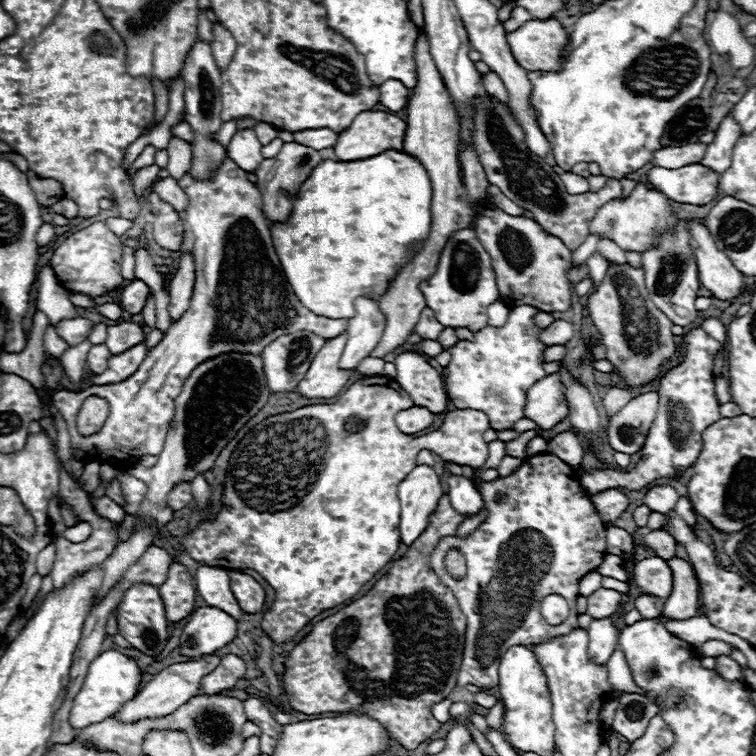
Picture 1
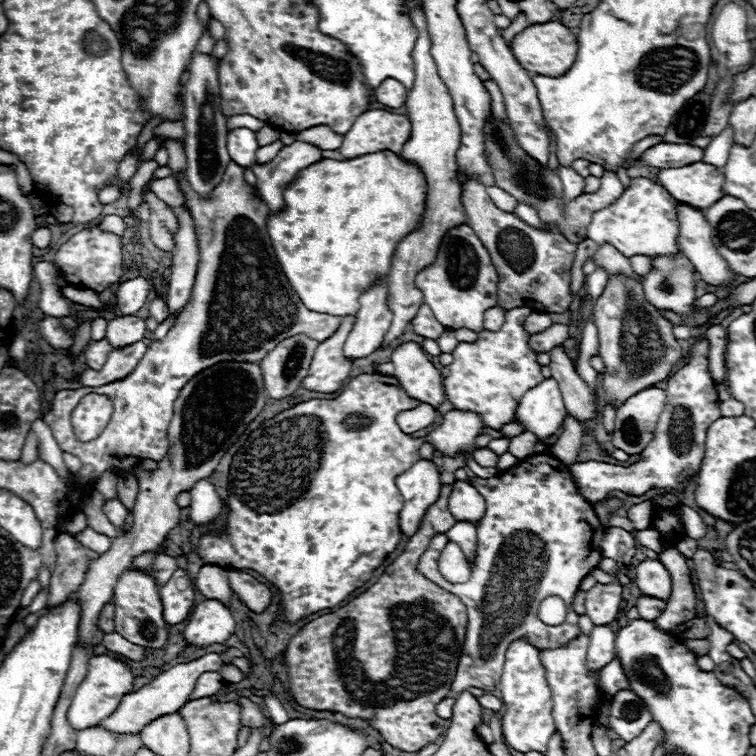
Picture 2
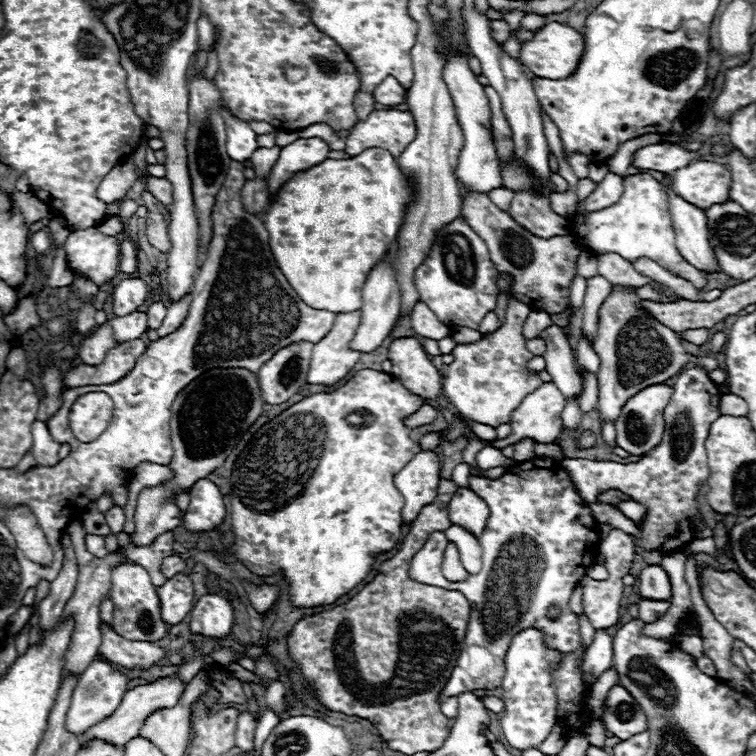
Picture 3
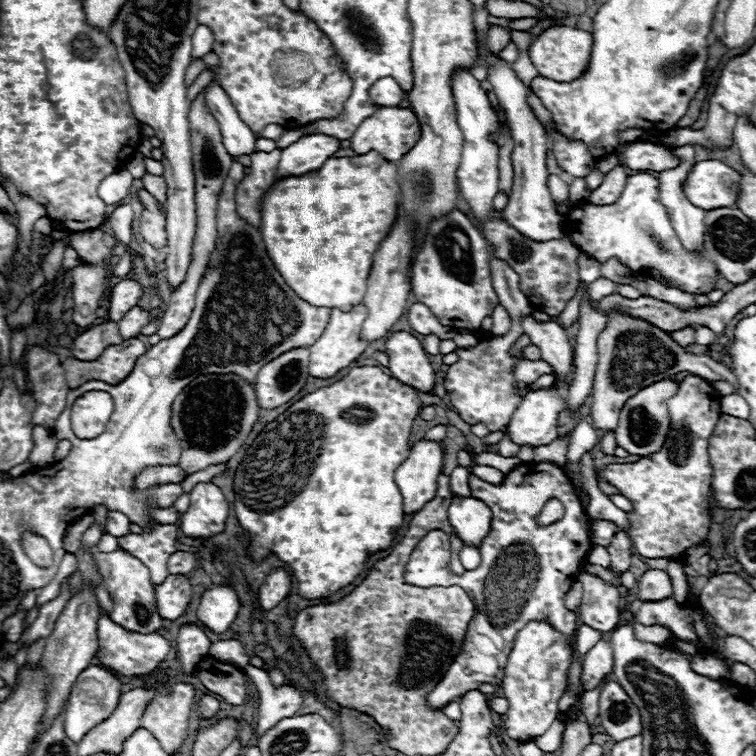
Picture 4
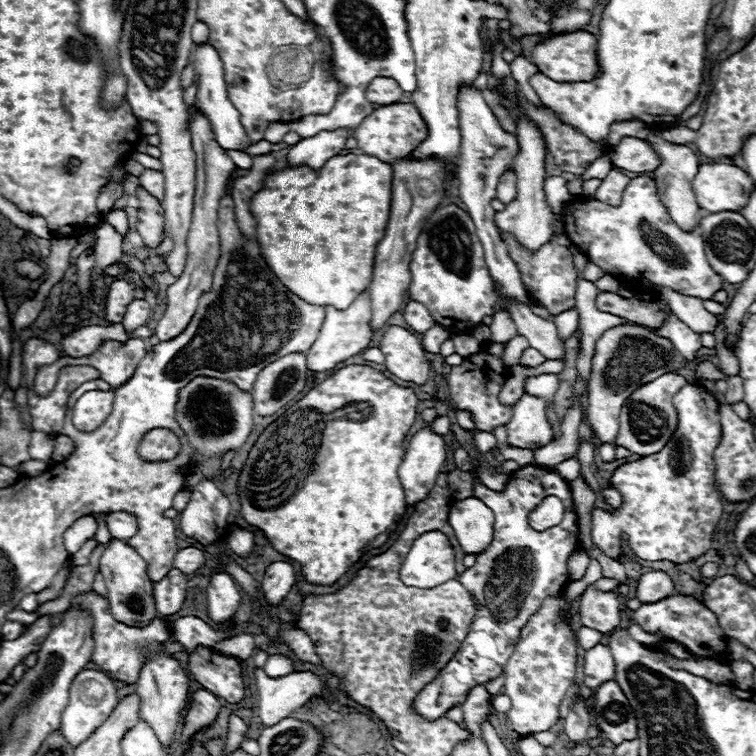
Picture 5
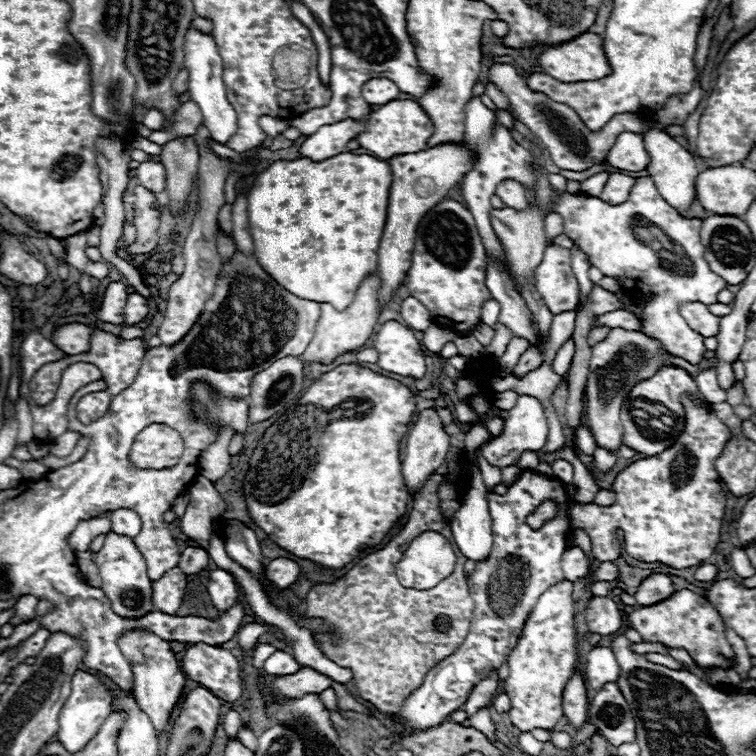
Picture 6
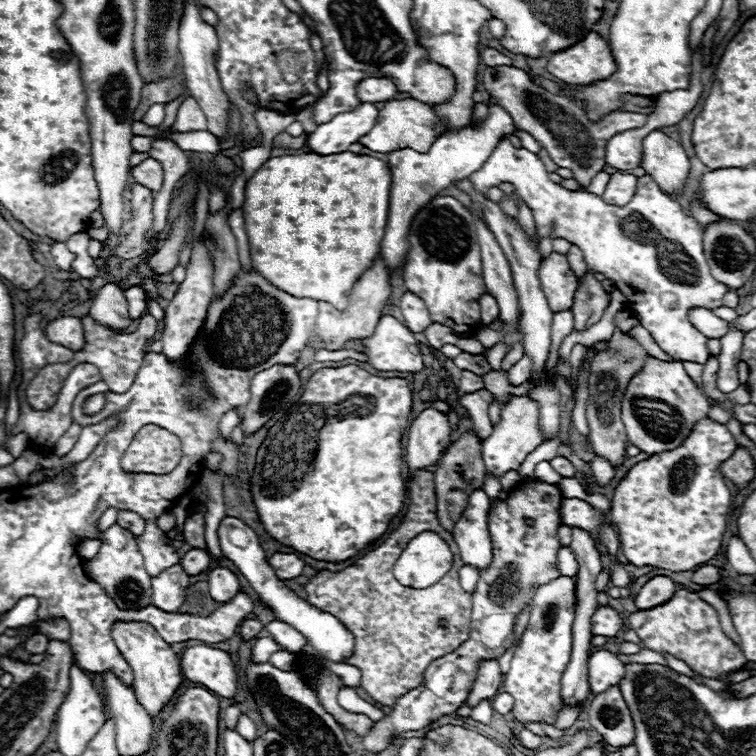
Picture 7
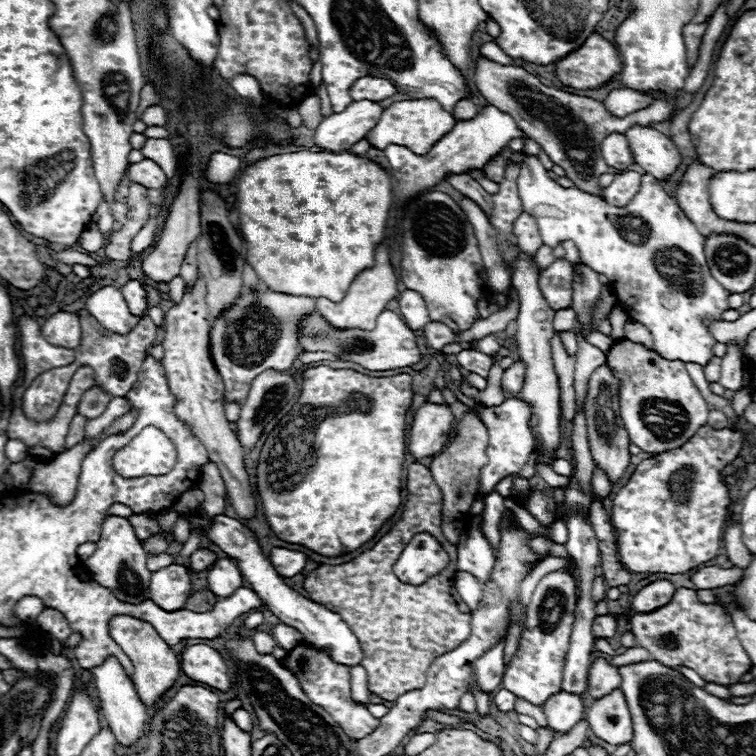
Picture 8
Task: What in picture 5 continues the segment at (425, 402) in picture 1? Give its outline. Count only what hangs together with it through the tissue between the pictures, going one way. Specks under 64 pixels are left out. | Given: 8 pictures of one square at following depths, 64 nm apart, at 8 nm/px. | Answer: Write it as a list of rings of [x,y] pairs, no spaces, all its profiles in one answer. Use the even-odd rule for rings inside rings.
[[[388,326],[380,340],[380,350],[384,354],[384,368],[396,374],[400,380],[426,384],[428,380],[428,358],[420,340],[406,328]]]

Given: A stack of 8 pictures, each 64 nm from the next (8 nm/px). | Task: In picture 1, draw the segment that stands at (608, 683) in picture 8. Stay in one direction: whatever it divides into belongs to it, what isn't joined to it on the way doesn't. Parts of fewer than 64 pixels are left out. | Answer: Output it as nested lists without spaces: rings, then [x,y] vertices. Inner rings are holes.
[[[610,618],[604,620],[592,620],[588,628],[590,644],[588,644],[588,656],[594,664],[606,664],[612,652],[616,650],[618,630],[612,626]]]

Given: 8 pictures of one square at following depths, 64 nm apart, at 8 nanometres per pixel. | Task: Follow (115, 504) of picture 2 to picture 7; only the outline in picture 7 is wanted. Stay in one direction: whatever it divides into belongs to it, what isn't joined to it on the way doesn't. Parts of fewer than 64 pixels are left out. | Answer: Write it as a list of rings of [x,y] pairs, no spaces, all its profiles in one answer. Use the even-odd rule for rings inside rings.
[[[122,510],[118,514],[118,520],[116,522],[118,524],[124,524],[124,528],[128,528],[134,536],[140,536],[144,532],[144,528],[146,528],[146,520],[140,518],[136,512],[128,512],[128,510]]]

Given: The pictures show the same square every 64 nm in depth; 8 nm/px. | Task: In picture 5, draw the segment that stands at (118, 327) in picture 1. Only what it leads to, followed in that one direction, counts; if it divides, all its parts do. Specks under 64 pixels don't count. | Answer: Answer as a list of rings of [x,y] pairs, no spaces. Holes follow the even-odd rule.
[[[134,298],[128,304],[128,308],[126,308],[126,314],[124,314],[122,324],[124,324],[124,328],[128,328],[128,332],[132,332],[134,328],[144,326],[148,322],[150,314],[152,314],[150,304],[146,300],[142,300],[142,298]]]

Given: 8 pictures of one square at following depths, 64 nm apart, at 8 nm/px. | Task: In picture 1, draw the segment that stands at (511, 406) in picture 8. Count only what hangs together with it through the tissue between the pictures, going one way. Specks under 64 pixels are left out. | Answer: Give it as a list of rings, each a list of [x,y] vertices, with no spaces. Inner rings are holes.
[[[558,374],[544,376],[526,392],[524,418],[530,418],[538,424],[540,430],[550,430],[562,422],[568,414],[564,400],[564,386]]]

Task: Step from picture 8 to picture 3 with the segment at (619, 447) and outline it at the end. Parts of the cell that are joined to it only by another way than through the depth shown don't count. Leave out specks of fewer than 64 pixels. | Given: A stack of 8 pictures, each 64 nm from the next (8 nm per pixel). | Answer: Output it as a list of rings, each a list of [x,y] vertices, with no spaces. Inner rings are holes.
[[[614,290],[598,312],[598,334],[594,340],[594,350],[600,356],[598,378],[598,404],[596,410],[602,422],[614,422],[620,416],[622,406],[636,392],[646,386],[666,382],[668,378],[682,372],[686,366],[702,366],[708,374],[718,368],[714,356],[694,356],[682,348],[682,340],[670,328],[652,320],[646,312],[640,312],[636,302],[640,298],[632,292]]]

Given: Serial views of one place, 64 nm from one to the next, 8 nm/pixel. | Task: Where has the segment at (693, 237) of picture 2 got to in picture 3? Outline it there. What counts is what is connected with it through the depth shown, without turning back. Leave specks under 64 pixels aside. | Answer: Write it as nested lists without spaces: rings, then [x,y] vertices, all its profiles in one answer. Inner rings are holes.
[[[668,186],[668,210],[672,214],[674,230],[676,230],[676,246],[680,254],[696,268],[708,268],[708,272],[718,272],[718,262],[708,242],[708,220],[702,208],[686,202],[678,194],[674,194]]]

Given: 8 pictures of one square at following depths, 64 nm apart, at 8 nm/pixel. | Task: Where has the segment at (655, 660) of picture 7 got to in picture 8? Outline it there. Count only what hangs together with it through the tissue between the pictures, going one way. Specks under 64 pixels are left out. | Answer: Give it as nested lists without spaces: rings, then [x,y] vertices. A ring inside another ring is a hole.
[[[630,648],[628,652],[624,654],[618,654],[614,656],[610,662],[614,666],[624,666],[624,664],[630,664],[630,662],[640,662],[640,660],[648,660],[648,652],[644,652],[644,648]]]

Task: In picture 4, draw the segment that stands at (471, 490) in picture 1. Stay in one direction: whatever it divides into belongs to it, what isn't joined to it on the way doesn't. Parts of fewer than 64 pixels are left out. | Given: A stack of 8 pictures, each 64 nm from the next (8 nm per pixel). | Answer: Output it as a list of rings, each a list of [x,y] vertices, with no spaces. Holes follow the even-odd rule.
[[[454,498],[448,508],[448,520],[464,544],[480,548],[482,540],[490,534],[492,512],[478,498]]]

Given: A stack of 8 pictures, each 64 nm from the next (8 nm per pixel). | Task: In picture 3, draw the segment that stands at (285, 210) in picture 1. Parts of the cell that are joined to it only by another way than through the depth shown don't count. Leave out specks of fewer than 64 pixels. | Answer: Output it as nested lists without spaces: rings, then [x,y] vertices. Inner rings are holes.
[[[300,138],[280,150],[278,162],[274,164],[268,180],[270,194],[274,196],[284,184],[284,180],[292,178],[296,172],[304,172],[328,158],[328,144],[320,138]]]

